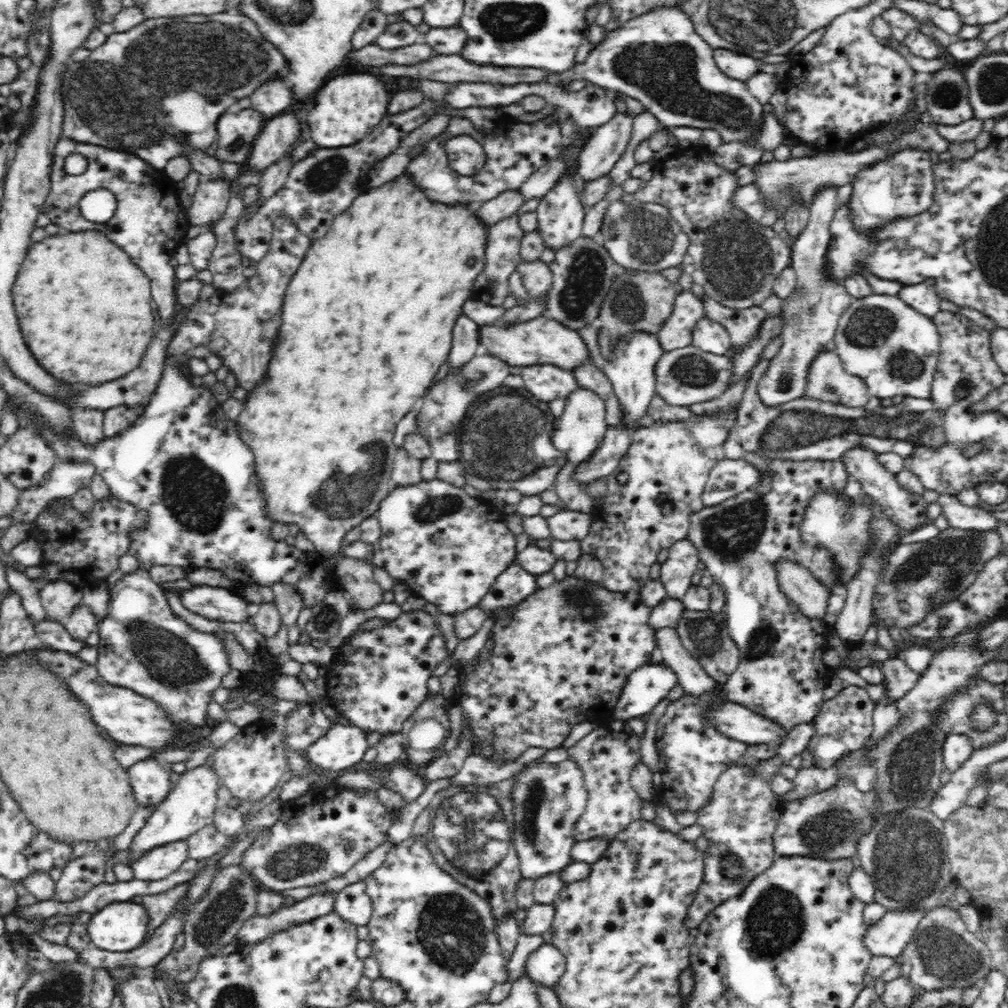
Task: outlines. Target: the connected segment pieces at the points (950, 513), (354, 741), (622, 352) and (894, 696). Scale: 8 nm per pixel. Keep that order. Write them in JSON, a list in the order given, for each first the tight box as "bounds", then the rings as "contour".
[{"bounds":[937,492,999,532],"contour":[[[946,492],[938,497],[937,502],[942,507],[942,514],[947,518],[950,527],[976,532],[998,528],[999,520],[992,513],[978,506],[966,506],[960,503],[957,497]]]},{"bounds":[308,721,368,772],"contour":[[[341,721],[308,746],[308,758],[324,770],[338,772],[362,762],[368,748],[366,731]]]},{"bounds":[602,332,667,432],"contour":[[[638,332],[628,336],[628,341],[623,341],[621,348],[614,352],[614,358],[610,360],[612,364],[608,364],[608,360],[602,368],[604,373],[611,380],[615,395],[617,396],[617,404],[621,411],[621,420],[625,430],[631,432],[638,428],[642,418],[646,416],[648,407],[656,392],[656,364],[658,360],[663,360],[667,355],[657,341],[657,333],[645,334]]]},{"bounds":[878,656,921,704],"contour":[[[890,656],[888,660],[880,662],[879,666],[884,677],[884,696],[878,701],[882,704],[902,699],[921,677],[905,664],[902,656]]]}]

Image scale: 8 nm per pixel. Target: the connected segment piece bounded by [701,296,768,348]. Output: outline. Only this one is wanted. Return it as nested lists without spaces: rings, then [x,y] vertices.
[[[711,297],[701,301],[707,317],[719,321],[727,329],[731,336],[731,345],[744,346],[750,337],[755,335],[761,321],[768,316],[768,313],[760,305],[750,305],[748,308],[732,308],[722,305]]]

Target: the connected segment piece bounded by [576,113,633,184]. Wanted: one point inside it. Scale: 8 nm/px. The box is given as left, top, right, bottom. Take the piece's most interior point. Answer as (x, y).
(607, 143)

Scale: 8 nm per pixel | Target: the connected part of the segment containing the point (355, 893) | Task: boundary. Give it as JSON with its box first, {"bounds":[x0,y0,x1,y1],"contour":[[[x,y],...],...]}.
{"bounds":[334,881,371,926],"contour":[[[364,881],[349,884],[335,895],[334,911],[344,920],[364,926],[371,917],[371,898],[366,894]]]}

